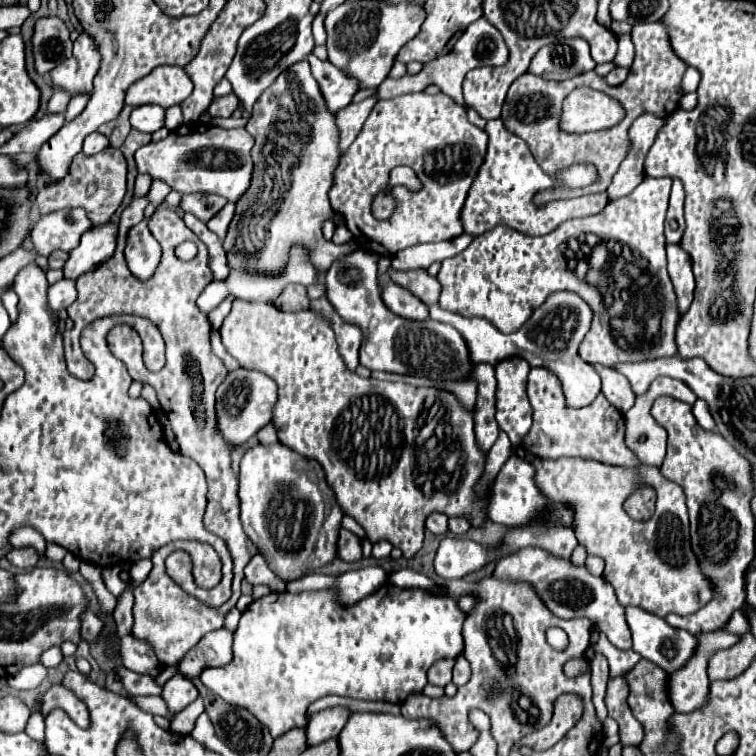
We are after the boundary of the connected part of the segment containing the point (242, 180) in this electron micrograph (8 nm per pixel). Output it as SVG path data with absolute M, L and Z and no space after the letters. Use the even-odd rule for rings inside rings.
M214 125L180 127L172 131L166 139L140 147L134 153L138 173L148 173L152 179L168 183L180 195L190 193L214 193L226 197L228 201L238 201L238 197L250 185L252 159L250 149L254 139L246 129L220 129Z

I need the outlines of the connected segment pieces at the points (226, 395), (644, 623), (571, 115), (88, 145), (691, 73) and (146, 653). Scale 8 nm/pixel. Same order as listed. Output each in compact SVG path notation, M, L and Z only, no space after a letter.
M238 369L224 379L216 391L216 423L218 431L230 447L244 445L252 435L256 435L272 419L272 409L276 403L276 385L270 377L258 371Z
M626 607L626 621L628 621L632 637L634 637L634 651L640 657L662 667L666 673L672 673L680 665L684 665L686 659L690 659L694 645L696 645L696 639L688 631L674 629L662 617L656 617L654 613L648 613L648 611L638 609L638 607Z
M582 87L564 99L562 129L570 133L600 131L618 125L624 115L624 107L614 97L596 89Z
M90 133L90 135L84 139L82 153L94 155L94 153L100 153L102 149L106 149L106 147L108 147L108 139L106 139L102 133Z
M688 67L684 73L682 78L681 87L685 93L695 92L699 82L701 79L701 75L698 70L693 67Z
M132 633L124 639L120 639L120 655L122 655L124 667L128 667L130 671L146 673L146 675L158 675L162 671L162 666L154 657L154 651L150 649L150 645L134 639Z

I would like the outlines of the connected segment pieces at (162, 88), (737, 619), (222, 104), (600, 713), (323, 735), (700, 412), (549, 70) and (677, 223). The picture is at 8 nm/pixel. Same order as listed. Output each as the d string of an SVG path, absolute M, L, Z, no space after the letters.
M160 65L152 69L142 81L130 85L126 91L126 105L140 107L154 103L160 107L180 105L192 93L192 81L178 65Z
M738 609L738 611L732 613L732 617L728 619L724 631L734 633L734 635L742 635L742 633L748 633L748 631L750 631L750 627L748 627L748 619L744 617L744 611L742 611L742 609Z
M230 93L224 97L214 97L208 107L208 113L210 113L210 117L230 117L236 107L238 107L238 97L234 97L234 93Z
M596 653L596 657L590 663L592 667L592 689L594 689L594 707L596 717L603 723L606 719L606 705L604 705L604 693L606 693L606 681L608 681L608 661L604 655Z
M342 707L324 709L320 713L310 715L310 721L306 727L306 745L312 747L312 745L318 745L322 741L338 737L346 719L348 719L348 711Z
M698 399L698 401L694 403L694 417L696 417L698 425L700 425L704 431L716 431L716 423L714 423L710 411L708 411L706 401Z
M562 37L542 47L534 55L528 71L546 79L568 79L592 71L594 65L590 47L582 37Z
M672 179L672 181L674 181L674 185L672 185L670 205L667 209L664 234L667 243L678 244L684 233L684 213L682 213L684 189L682 189L680 179Z

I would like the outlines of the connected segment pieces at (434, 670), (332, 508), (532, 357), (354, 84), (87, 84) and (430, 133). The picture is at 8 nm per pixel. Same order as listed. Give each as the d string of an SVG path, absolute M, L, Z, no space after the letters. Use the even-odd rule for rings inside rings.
M442 659L442 661L436 661L428 669L428 683L446 687L448 697L456 695L456 685L450 683L452 681L452 667L454 667L454 659Z
M282 443L256 445L240 461L240 519L246 535L258 547L268 567L280 575L284 583L304 577L308 571L330 565L336 559L336 541L342 527L342 509L334 491L328 487L324 471L318 461L308 459Z
M554 291L546 299L546 303L536 307L532 317L512 335L500 333L490 321L480 317L460 317L440 309L438 305L430 309L430 319L448 323L456 327L462 333L462 337L466 337L466 343L470 345L470 357L474 357L474 361L478 363L486 361L496 365L506 357L522 357L532 367L548 367L550 371L554 371L562 381L562 389L566 393L566 401L570 407L586 407L600 393L598 373L578 357L578 345L588 333L592 325L592 317L594 313L590 305L580 295L570 291Z
M310 53L306 59L312 67L312 75L320 85L328 111L336 113L338 109L344 109L350 103L352 95L358 91L358 81L346 77L346 73L330 65L330 61L320 61L314 53Z
M80 35L74 41L74 55L72 59L56 65L48 75L54 87L68 91L72 97L78 93L92 91L92 79L98 71L98 49L94 49L94 41L90 37Z
M408 93L375 105L356 141L346 153L342 153L330 189L332 209L344 215L346 227L352 231L360 247L386 257L416 243L436 243L462 235L462 201L466 199L482 161L470 161L470 153L466 159L466 155L458 157L452 151L436 151L436 155L426 155L424 161L427 152L442 150L446 145L462 145L466 151L479 151L481 157L484 157L488 145L486 131L474 127L466 119L466 107L446 93ZM396 165L412 167L424 187L418 193L410 193L400 185L390 187L390 171ZM386 189L390 189L396 209L386 221L378 221L372 215L372 203L374 195Z

